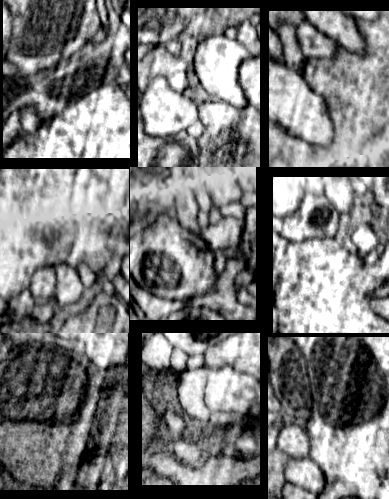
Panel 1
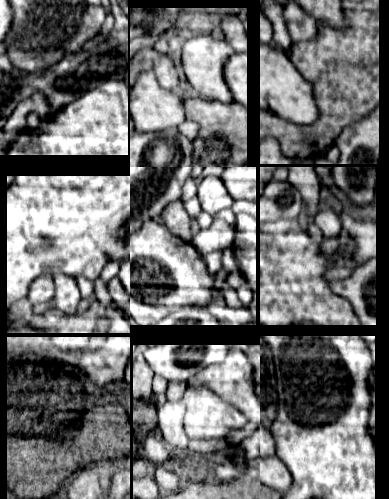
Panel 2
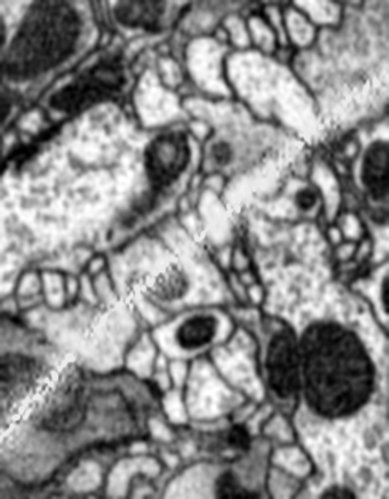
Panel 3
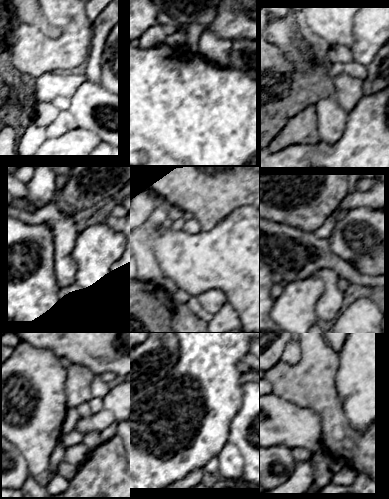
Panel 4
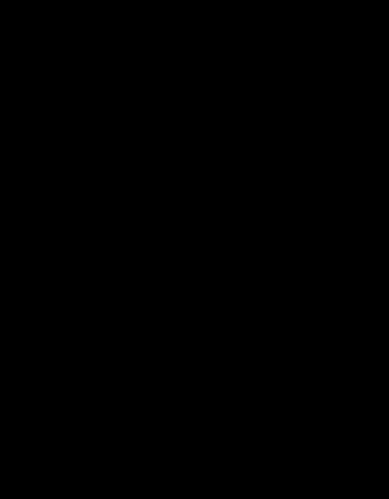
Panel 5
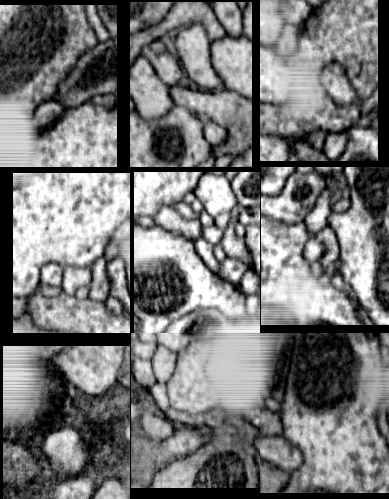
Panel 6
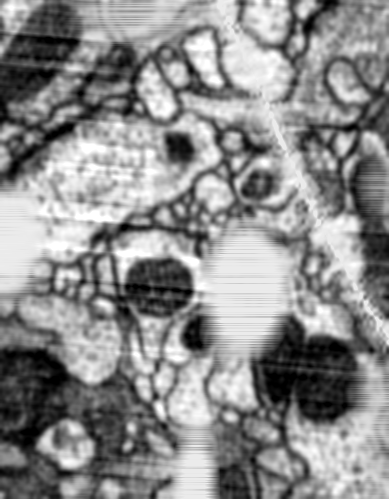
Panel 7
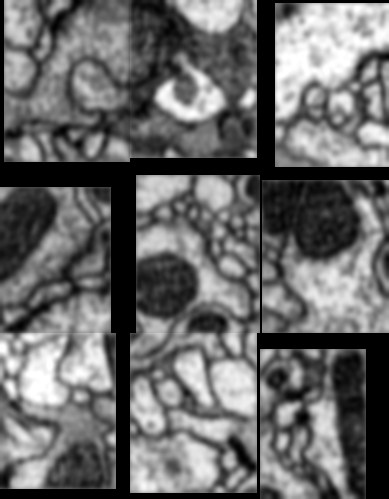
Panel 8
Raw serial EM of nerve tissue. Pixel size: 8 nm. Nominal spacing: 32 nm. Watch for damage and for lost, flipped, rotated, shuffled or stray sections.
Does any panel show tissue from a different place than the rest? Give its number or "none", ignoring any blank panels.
none

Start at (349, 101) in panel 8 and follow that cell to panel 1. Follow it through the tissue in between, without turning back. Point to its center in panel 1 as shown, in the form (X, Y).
(69, 287)

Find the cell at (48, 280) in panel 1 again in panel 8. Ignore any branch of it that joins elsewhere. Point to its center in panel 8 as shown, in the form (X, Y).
(314, 96)

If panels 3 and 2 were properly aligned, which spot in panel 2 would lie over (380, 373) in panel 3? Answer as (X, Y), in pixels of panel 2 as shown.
(358, 383)

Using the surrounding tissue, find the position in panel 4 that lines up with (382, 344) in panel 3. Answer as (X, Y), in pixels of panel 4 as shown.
(214, 443)

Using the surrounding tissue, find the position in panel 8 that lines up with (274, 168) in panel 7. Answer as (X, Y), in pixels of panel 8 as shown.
(12, 157)

